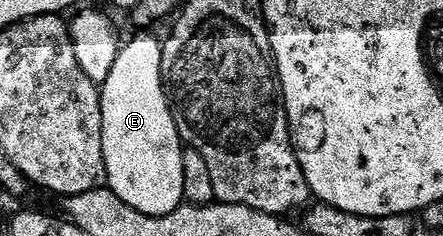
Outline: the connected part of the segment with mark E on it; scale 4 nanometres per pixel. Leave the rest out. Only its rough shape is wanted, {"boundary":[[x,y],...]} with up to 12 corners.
{"boundary":[[161,38],[102,82],[107,188],[161,217],[184,201]]}

